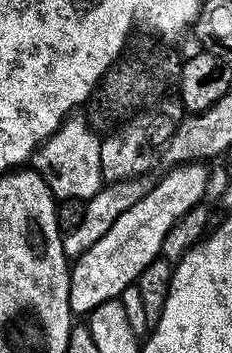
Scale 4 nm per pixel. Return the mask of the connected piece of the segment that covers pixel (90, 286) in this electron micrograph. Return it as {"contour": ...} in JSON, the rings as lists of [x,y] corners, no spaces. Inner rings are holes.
{"contour":[[[203,162],[169,168],[159,183],[151,186],[144,199],[122,212],[103,238],[84,255],[75,258],[69,281],[69,305],[73,314],[88,315],[100,303],[117,300],[124,289],[137,282],[140,272],[161,254],[163,241],[175,222],[203,202],[208,187],[206,168]]]}

